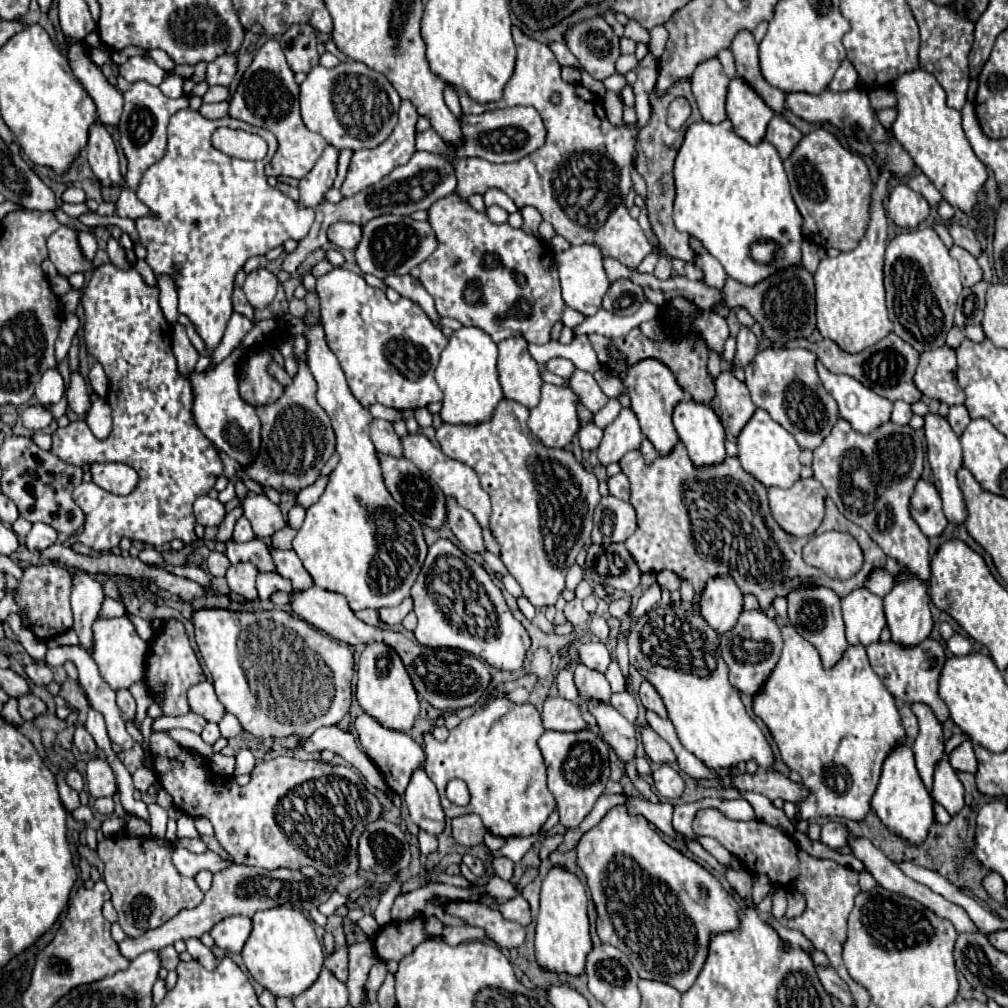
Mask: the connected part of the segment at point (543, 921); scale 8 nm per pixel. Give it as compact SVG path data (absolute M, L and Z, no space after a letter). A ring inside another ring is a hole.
M554 865L542 883L534 943L536 959L544 969L562 971L570 975L580 975L584 971L586 955L592 949L588 923L588 897L584 883L564 865Z

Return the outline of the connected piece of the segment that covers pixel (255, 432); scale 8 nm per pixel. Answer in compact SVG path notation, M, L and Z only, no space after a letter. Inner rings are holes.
M274 319L254 321L252 329L246 333L246 337L240 341L240 345L222 363L214 365L212 369L206 369L206 371L192 371L188 377L194 387L194 419L200 427L200 431L216 445L218 451L224 451L226 455L236 459L240 465L250 465L252 459L258 455L260 421L256 417L256 409L240 397L236 367L248 349L252 349L260 341L270 339L276 331L278 331L278 323Z

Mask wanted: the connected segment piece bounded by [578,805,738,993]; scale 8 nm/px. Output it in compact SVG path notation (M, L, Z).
M626 805L612 807L596 827L582 835L578 843L578 865L586 873L586 883L596 905L598 937L602 943L622 949L642 979L664 981L682 993L688 991L704 965L710 933L738 927L736 909L718 879L678 849L670 847L660 833L650 827L646 817L632 815Z

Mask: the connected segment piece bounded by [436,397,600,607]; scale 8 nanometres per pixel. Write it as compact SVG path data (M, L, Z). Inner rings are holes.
M502 399L498 403L498 407L494 409L494 415L486 421L486 423L476 423L476 425L450 425L450 423L442 423L442 427L436 429L436 439L442 447L442 451L456 459L456 461L462 461L466 463L468 467L472 467L480 479L480 485L482 489L490 495L490 501L492 501L492 515L490 515L490 531L496 539L496 543L500 545L500 559L502 563L506 565L508 573L520 583L522 587L522 593L528 597L528 601L534 605L534 607L548 607L548 605L556 605L560 593L564 591L564 579L566 579L566 571L574 565L576 561L576 555L582 551L584 543L590 539L590 531L592 531L592 515L594 515L594 509L596 505L600 503L600 491L598 491L598 479L592 471L586 471L584 465L574 457L572 451L568 449L548 449L548 447L542 447L538 443L538 439L534 439L532 431L528 429L526 421L528 421L528 415L530 415L530 409L528 407L522 407L520 403L512 401L512 399Z

